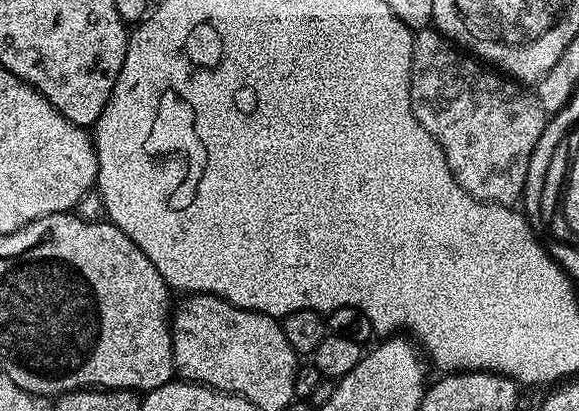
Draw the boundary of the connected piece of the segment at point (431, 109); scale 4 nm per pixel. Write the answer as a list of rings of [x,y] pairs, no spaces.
[[[427,26],[414,32],[414,57],[410,75],[412,114],[416,114],[420,126],[424,126],[424,130],[436,138],[444,150],[444,158],[456,182],[460,182],[468,194],[487,204],[514,206],[522,199],[528,162],[531,161],[540,134],[544,133],[548,114],[540,106],[537,95],[531,89],[530,92],[526,89],[529,87],[489,70],[494,71],[473,55],[459,50],[433,27]]]

